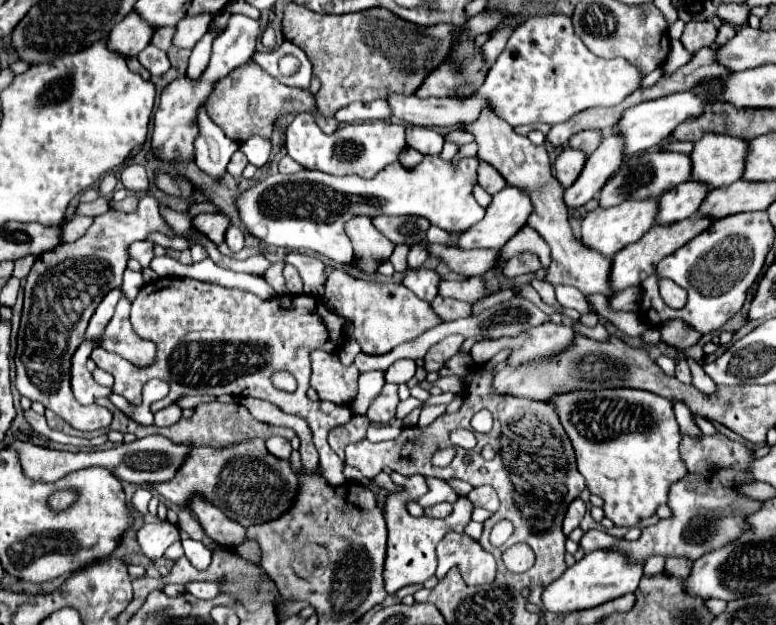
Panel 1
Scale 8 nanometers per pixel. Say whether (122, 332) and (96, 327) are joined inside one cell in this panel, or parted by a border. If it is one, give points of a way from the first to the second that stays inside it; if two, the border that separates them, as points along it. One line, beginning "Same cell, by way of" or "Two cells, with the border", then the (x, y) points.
Two cells, with the border (101, 346), (102, 335), (109, 325), (113, 314), (115, 314), (115, 308), (122, 295)

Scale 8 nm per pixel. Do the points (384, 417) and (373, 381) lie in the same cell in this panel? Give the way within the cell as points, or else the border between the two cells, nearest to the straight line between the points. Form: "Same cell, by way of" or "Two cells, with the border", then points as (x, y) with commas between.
Two cells, with the border (366, 415), (368, 407), (371, 405), (371, 402), (376, 398), (376, 395), (379, 395), (379, 392), (383, 389), (383, 386), (386, 383)

